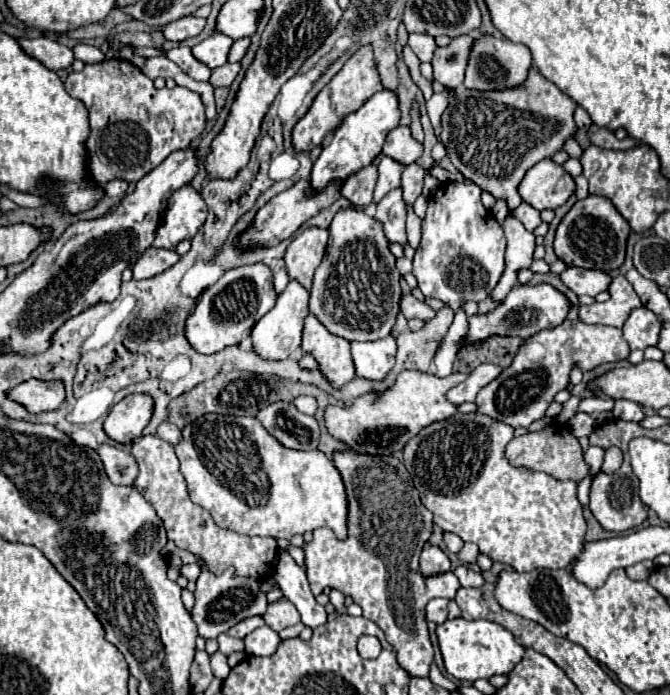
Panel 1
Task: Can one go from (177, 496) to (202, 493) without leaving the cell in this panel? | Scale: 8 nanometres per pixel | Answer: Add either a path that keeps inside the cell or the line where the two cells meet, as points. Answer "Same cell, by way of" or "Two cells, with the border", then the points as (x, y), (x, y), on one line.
Two cells, with the border (174, 446), (175, 453), (180, 461), (182, 476), (187, 482), (191, 501), (206, 509), (219, 527), (230, 529), (239, 534)

